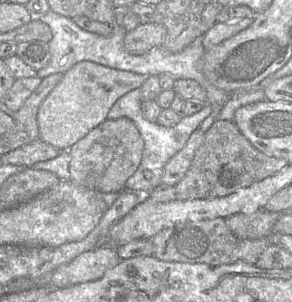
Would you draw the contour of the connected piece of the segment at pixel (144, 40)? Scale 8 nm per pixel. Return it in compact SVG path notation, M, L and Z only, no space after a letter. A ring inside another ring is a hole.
M140 23L126 33L124 47L129 53L140 55L154 47L161 46L166 38L166 34L165 26L160 23Z

